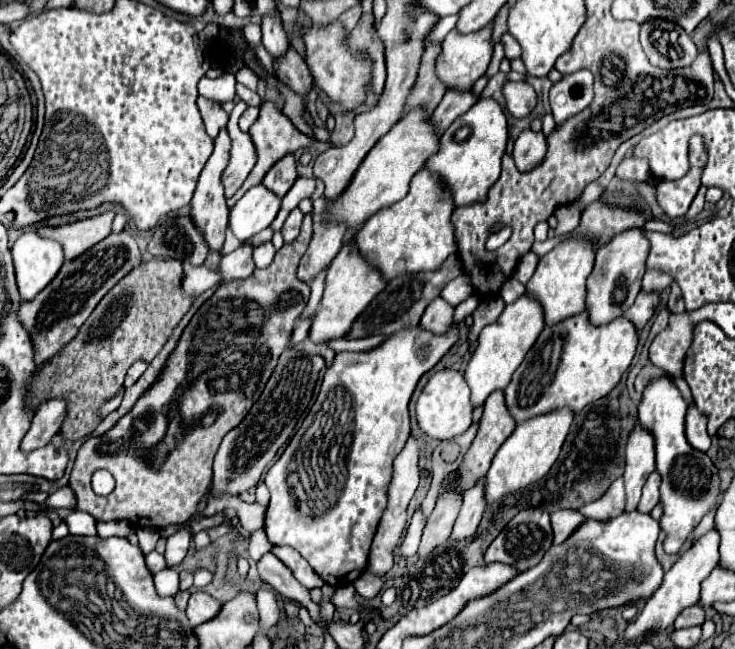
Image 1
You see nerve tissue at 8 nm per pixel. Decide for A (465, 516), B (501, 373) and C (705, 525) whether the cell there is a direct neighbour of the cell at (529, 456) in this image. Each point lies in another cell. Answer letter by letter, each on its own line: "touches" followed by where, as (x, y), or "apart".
A: touches (484, 493)
B: apart
C: apart

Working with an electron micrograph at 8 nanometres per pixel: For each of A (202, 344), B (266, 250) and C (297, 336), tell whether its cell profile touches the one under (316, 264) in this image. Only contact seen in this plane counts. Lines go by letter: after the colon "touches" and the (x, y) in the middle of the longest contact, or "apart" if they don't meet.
A: touches (304, 253)
B: apart
C: apart

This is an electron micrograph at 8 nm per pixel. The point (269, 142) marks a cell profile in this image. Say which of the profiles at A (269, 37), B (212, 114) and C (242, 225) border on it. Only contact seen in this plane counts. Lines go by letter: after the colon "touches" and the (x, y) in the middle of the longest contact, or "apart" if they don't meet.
A: apart
B: apart
C: touches (245, 192)

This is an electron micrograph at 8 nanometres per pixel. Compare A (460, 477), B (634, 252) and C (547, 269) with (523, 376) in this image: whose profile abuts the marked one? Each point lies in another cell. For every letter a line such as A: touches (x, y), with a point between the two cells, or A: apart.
A: touches (508, 409)
B: touches (599, 325)
C: touches (564, 319)

